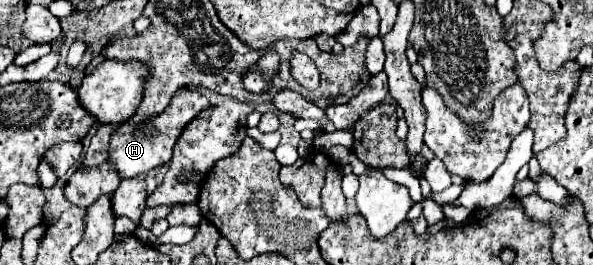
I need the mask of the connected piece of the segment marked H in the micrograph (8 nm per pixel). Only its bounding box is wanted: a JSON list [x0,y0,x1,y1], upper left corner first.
[110,88,214,178]

